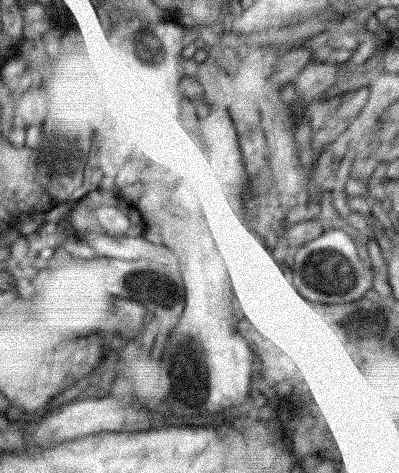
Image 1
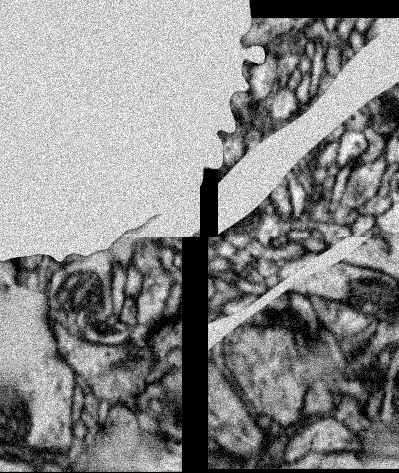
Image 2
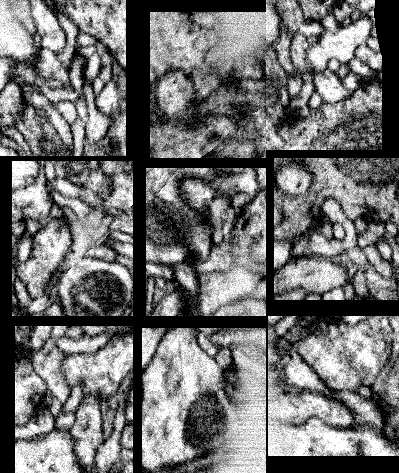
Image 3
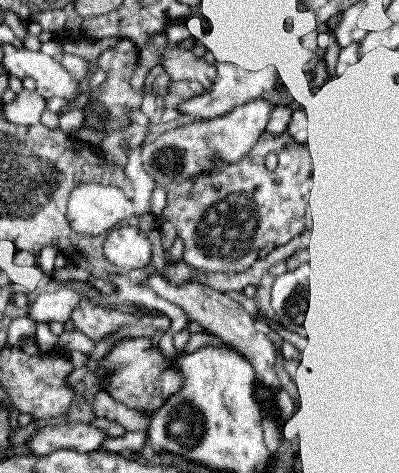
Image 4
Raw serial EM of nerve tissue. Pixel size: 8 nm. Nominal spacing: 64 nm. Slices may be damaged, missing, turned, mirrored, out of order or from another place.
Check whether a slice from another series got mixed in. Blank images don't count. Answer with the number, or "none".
none

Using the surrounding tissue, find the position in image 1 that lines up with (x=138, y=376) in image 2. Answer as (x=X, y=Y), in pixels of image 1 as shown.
(x=373, y=335)

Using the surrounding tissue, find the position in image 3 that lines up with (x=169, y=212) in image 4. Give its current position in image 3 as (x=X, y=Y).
(x=227, y=211)

